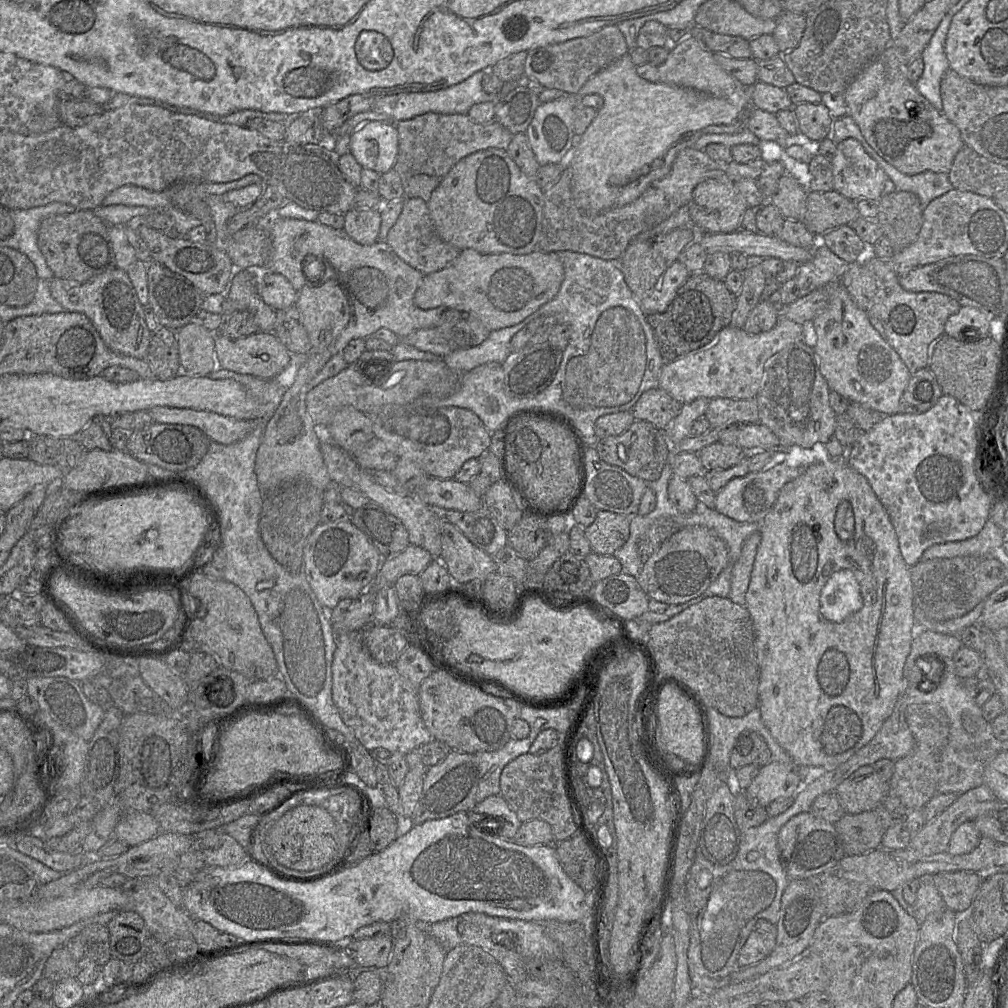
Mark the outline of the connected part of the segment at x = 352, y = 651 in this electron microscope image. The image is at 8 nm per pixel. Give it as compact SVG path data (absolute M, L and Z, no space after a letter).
M364 630L337 636L331 669L333 703L368 751L385 748L406 755L434 740L420 715L419 686L402 677L394 664L381 664L371 657L364 643Z

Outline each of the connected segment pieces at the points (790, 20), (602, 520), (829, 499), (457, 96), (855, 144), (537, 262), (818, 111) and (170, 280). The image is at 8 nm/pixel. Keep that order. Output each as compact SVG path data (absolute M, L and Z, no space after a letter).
M782 12L776 18L776 28L772 33L780 50L780 55L796 48L806 27L806 15L796 12Z
M598 510L595 521L584 529L584 533L593 553L612 556L629 538L629 526L630 517Z
M830 458L809 465L796 479L785 484L780 490L773 507L760 523L759 532L761 535L761 541L757 549L749 586L745 595L745 607L750 613L754 627L755 656L759 666L758 709L761 713L761 720L769 730L771 736L776 740L781 748L788 753L795 765L800 766L800 768L809 768L810 777L812 777L816 771L832 770L847 761L856 751L867 744L876 735L884 721L893 712L899 694L904 687L904 666L911 651L912 642L917 631L917 624L915 622L913 611L913 587L910 577L910 567L905 563L901 555L897 535L883 505L876 497L867 479L851 468L844 459Z
M477 71L464 81L437 91L406 92L391 94L373 99L372 109L390 117L392 122L400 122L426 113L467 114L469 109L478 103L496 102L505 97L501 92L489 95L483 90L482 81L487 71Z
M848 138L839 142L831 163L833 190L846 198L879 200L883 195L888 176L858 140Z
M461 250L447 267L424 275L414 294L414 304L423 309L446 306L479 319L490 331L522 322L558 293L564 266L557 253L481 254Z
M800 103L794 106L793 111L798 119L800 133L815 141L827 138L833 118L823 103Z
M156 261L147 265L148 305L151 306L159 323L167 329L177 331L191 323L192 318L201 310L205 295L196 289L186 278L172 272Z

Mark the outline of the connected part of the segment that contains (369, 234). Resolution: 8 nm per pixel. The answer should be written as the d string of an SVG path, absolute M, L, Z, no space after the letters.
M353 208L344 214L343 230L361 245L371 245L378 241L380 225L379 209Z

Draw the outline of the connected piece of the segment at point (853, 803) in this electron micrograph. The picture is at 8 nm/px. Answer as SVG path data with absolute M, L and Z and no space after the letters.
M864 765L839 783L835 793L845 813L859 814L883 804L890 793L889 782L872 765Z

